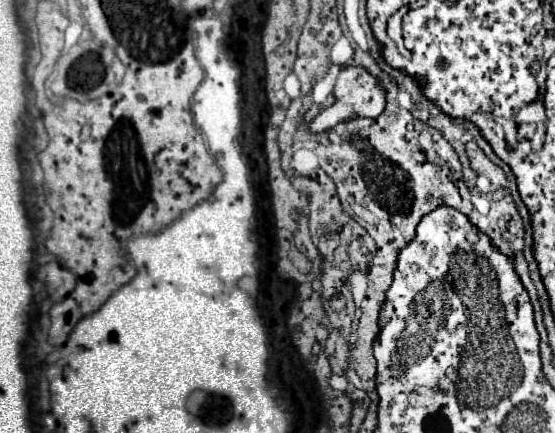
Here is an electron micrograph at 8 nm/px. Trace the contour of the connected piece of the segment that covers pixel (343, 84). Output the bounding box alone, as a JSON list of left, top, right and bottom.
[309,66,385,132]

